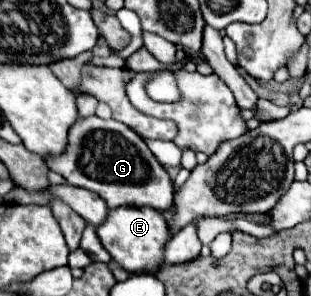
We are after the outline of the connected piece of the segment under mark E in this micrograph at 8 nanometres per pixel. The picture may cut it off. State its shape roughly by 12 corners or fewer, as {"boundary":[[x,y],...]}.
{"boundary":[[152,207],[110,209],[96,227],[128,273],[162,261],[170,237]]}

